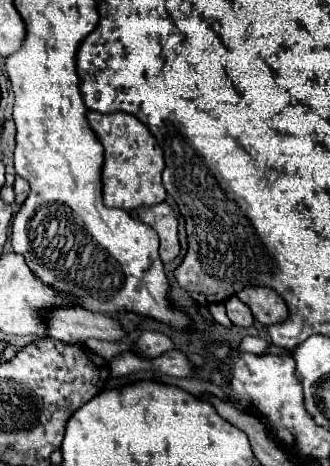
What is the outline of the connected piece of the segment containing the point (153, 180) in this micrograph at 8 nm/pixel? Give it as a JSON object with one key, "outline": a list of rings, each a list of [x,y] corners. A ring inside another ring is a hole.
{"outline":[[[95,110],[87,112],[89,126],[103,144],[103,204],[121,210],[137,210],[141,206],[153,206],[165,200],[167,192],[161,184],[163,152],[149,132],[149,128],[135,116],[125,112],[101,114]]]}

